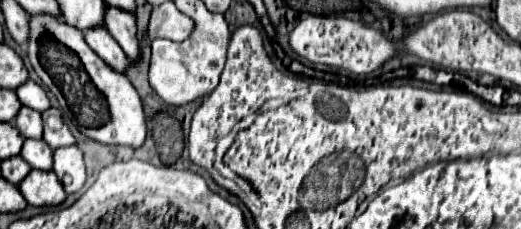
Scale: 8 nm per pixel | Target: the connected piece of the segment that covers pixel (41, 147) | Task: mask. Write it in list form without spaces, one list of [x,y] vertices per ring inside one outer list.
[[[24,138],[24,146],[20,156],[32,166],[40,170],[52,170],[52,148],[44,144],[44,140],[30,140]]]

